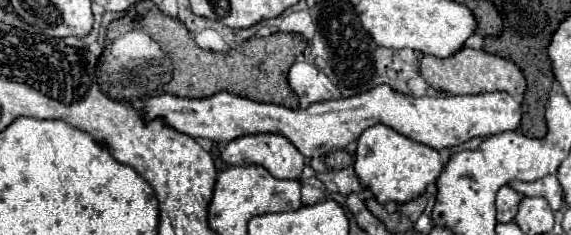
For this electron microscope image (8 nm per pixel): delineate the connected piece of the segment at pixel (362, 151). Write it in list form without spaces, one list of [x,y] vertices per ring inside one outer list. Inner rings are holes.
[[[375,124],[367,128],[357,142],[357,158],[355,158],[355,174],[363,186],[371,188],[373,196],[387,204],[391,202],[409,202],[425,192],[425,188],[439,178],[443,172],[443,160],[439,152],[431,146],[423,146],[413,142],[411,138],[395,132],[385,124]]]

